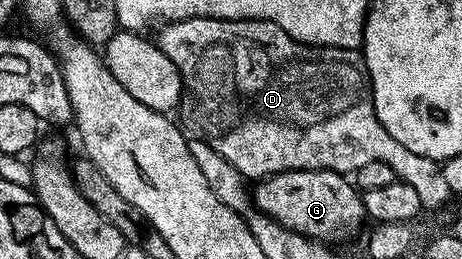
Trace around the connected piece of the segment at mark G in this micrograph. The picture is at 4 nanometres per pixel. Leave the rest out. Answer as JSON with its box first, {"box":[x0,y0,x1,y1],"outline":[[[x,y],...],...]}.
{"box":[251,170,367,242],"outline":[[[295,170],[294,172],[280,172],[274,176],[266,176],[252,189],[251,200],[254,205],[260,210],[264,216],[269,216],[275,222],[279,222],[279,226],[283,226],[292,232],[298,232],[301,236],[308,236],[310,240],[318,242],[333,242],[329,240],[349,240],[361,228],[361,223],[366,223],[367,217],[365,214],[365,202],[360,191],[356,192],[351,185],[348,184],[346,177],[339,172],[328,172],[327,170]]]}

